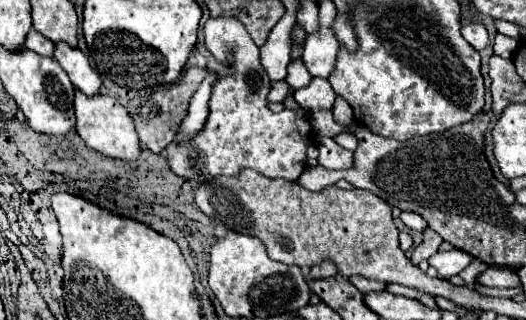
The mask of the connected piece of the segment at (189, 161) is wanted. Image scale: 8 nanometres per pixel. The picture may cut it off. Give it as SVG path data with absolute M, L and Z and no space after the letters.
M212 17L204 25L206 49L218 59L224 59L224 51L230 47L234 51L232 69L236 75L222 77L210 97L210 115L206 127L200 135L178 145L168 145L166 157L170 169L176 175L204 183L216 175L238 175L242 167L254 169L270 179L296 181L306 167L306 145L312 137L310 123L302 111L286 109L282 113L272 113L266 103L270 91L270 79L260 65L260 49L250 39L244 25L234 17Z

